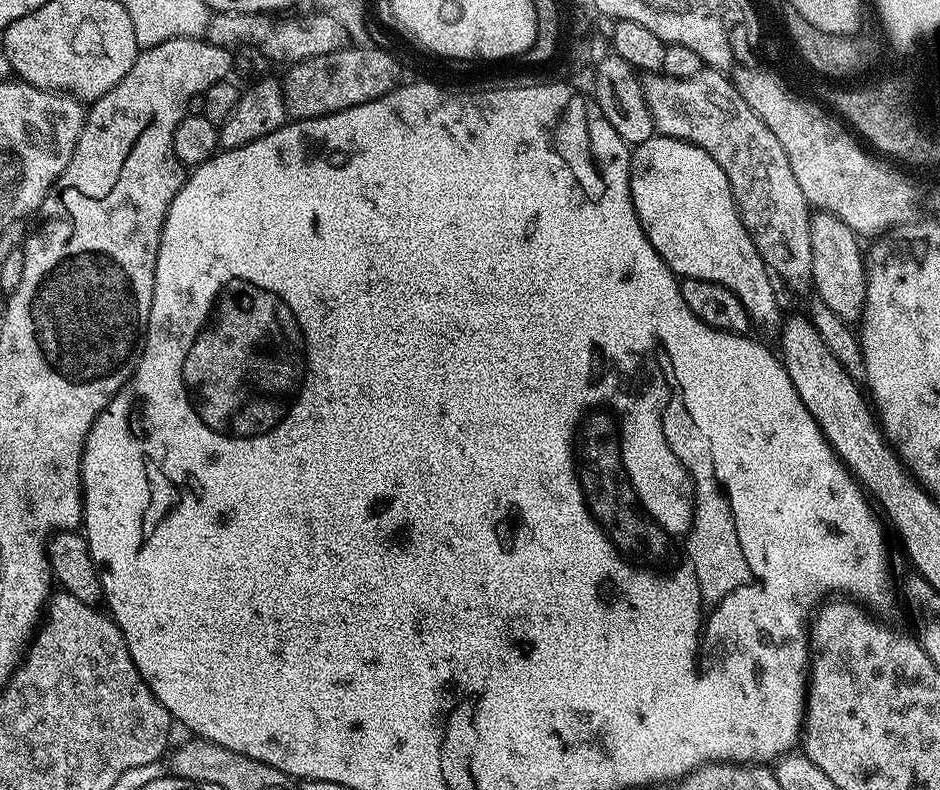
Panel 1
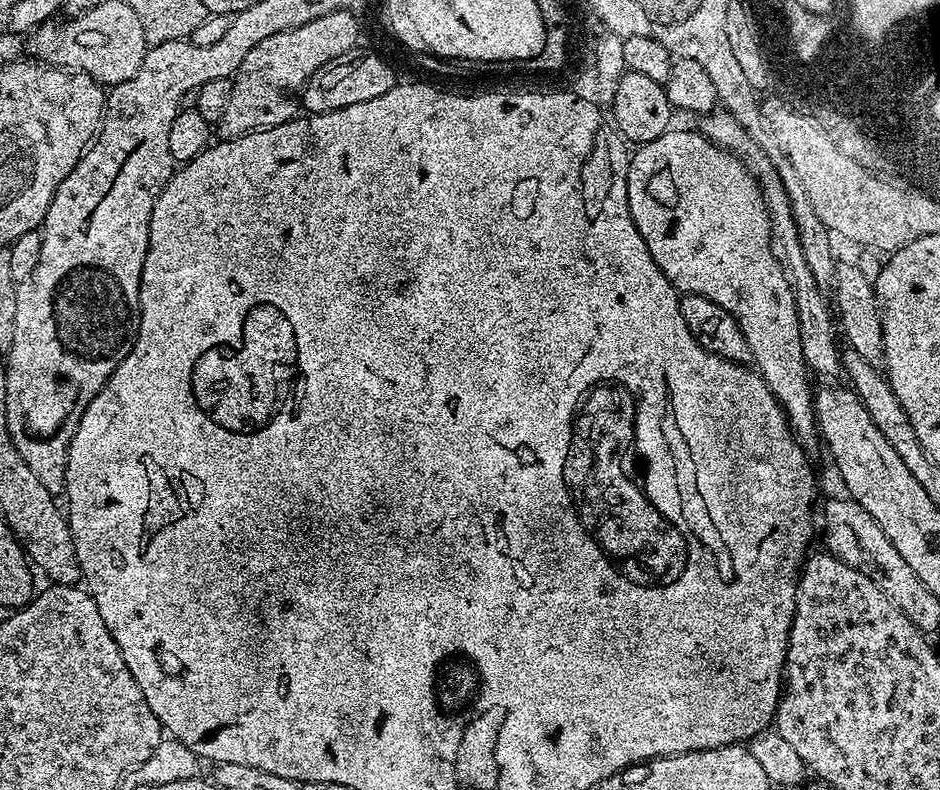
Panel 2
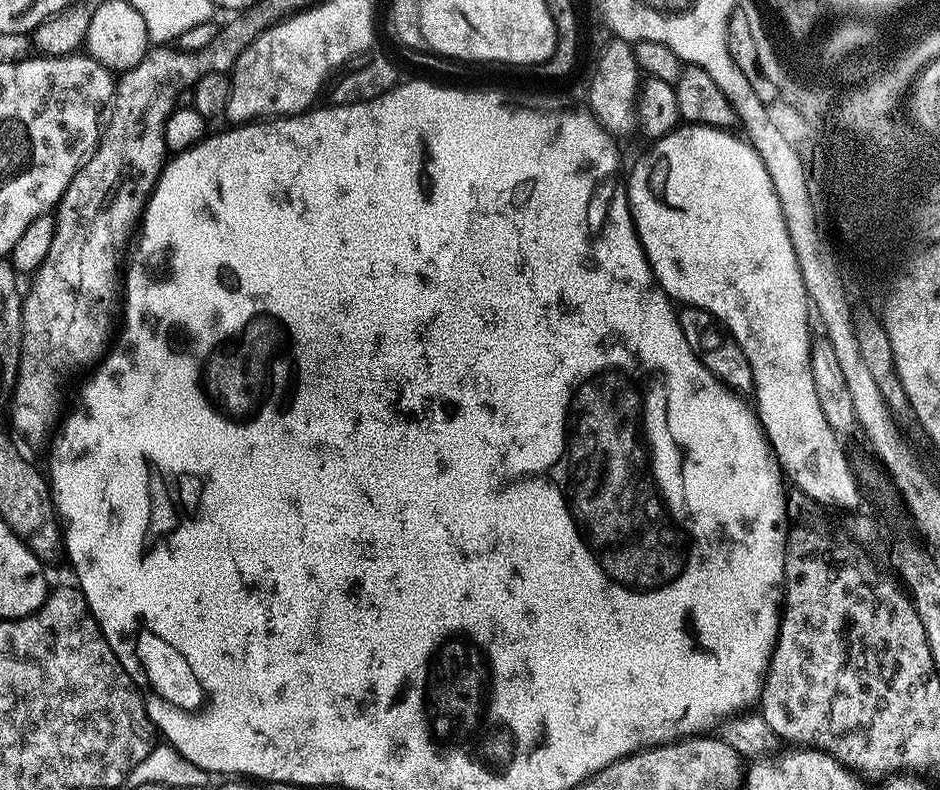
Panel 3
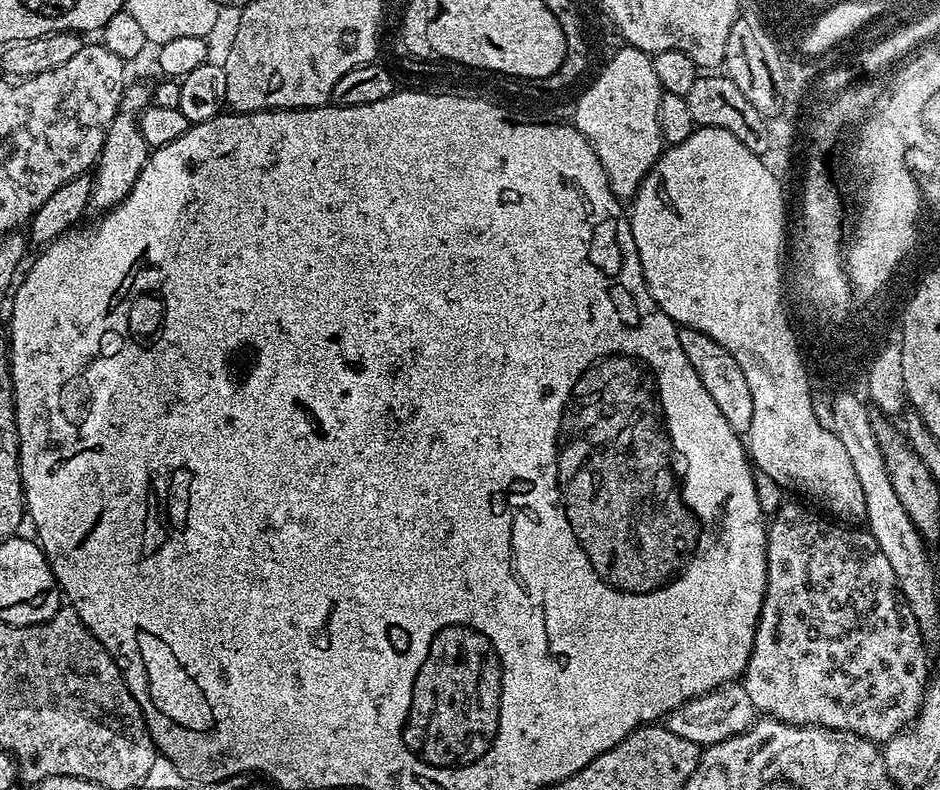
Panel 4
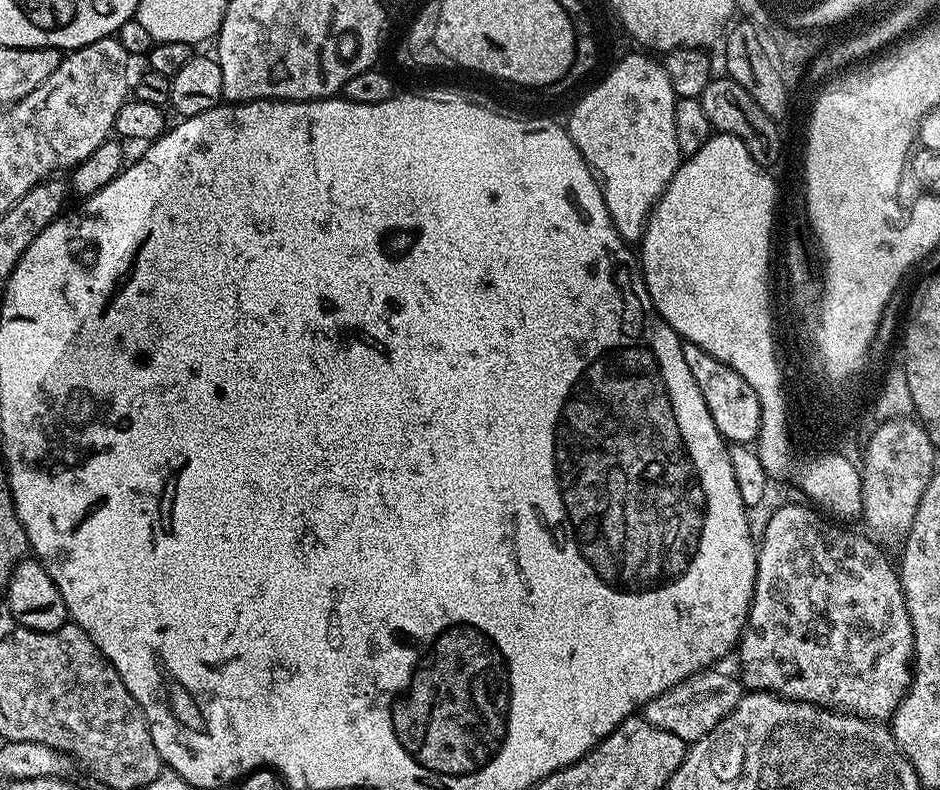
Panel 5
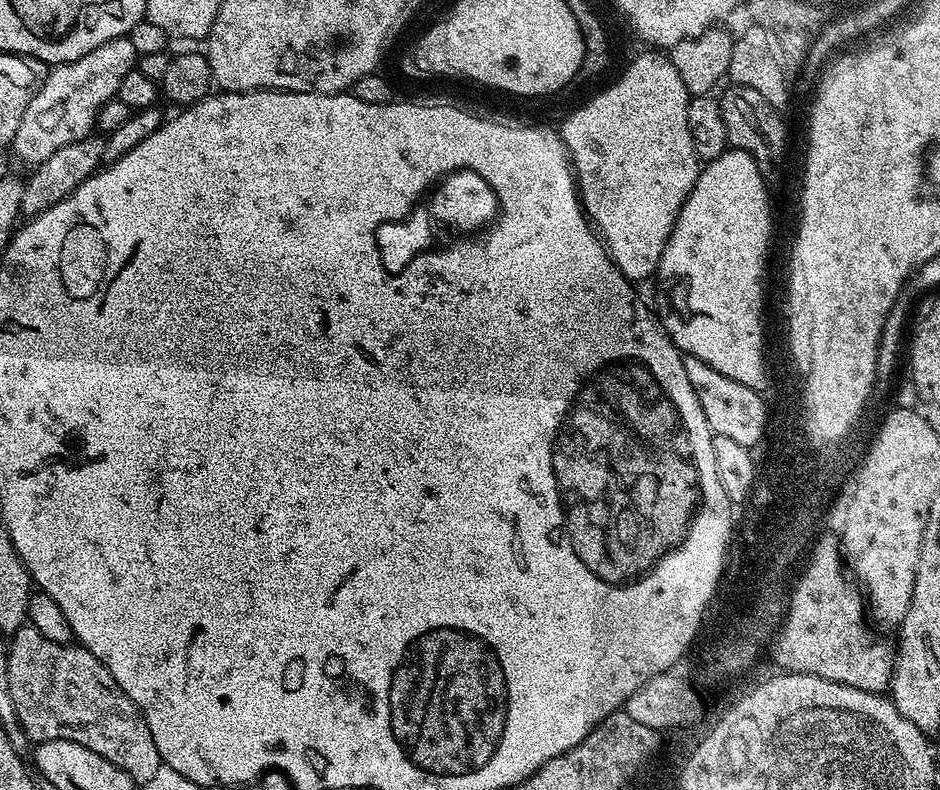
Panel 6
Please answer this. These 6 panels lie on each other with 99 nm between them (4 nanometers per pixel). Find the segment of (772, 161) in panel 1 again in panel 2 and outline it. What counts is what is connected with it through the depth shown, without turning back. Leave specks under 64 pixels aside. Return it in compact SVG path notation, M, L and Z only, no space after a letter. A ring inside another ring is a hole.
M684 110L679 113L678 120L684 126L694 125L695 131L701 136L711 140L720 148L740 157L744 167L756 178L761 193L764 197L764 207L768 210L768 223L772 226L772 253L774 258L782 266L782 270L788 279L788 285L794 294L794 306L798 314L798 326L800 327L800 341L802 342L802 354L804 363L813 373L820 376L840 376L842 365L840 363L841 351L836 348L836 336L838 338L838 324L834 319L833 309L830 307L830 300L826 297L825 289L818 286L810 266L806 262L806 254L802 252L802 242L798 238L798 226L794 222L792 203L784 189L784 183L780 177L780 169L772 160L755 144L753 133L744 127L742 122L732 112L725 110L713 110L703 113L698 119L697 113L691 110Z

